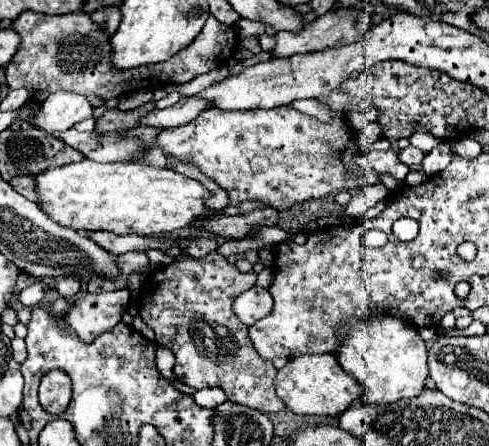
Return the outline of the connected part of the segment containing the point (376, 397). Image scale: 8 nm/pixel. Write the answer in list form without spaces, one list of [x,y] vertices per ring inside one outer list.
[[[371,317],[369,321],[349,321],[341,327],[343,339],[339,347],[339,363],[363,387],[363,401],[367,405],[395,403],[399,399],[419,397],[427,379],[427,341],[423,341],[415,327],[395,317]]]

